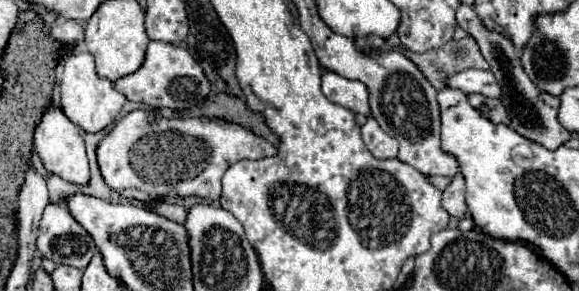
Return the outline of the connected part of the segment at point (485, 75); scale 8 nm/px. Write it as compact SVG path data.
M468 69L462 73L456 73L448 81L450 87L460 89L464 93L482 93L486 97L500 97L502 89L494 77L492 71L480 71L480 69Z

